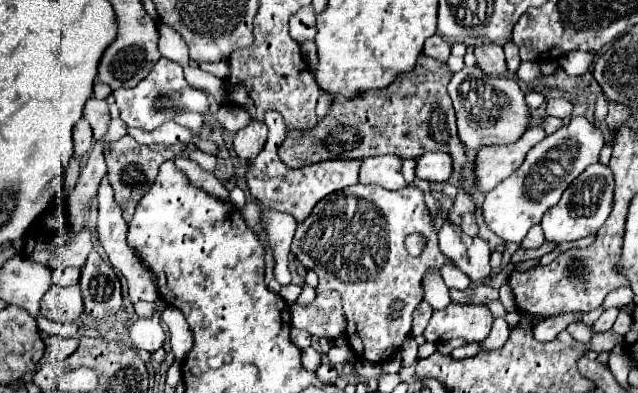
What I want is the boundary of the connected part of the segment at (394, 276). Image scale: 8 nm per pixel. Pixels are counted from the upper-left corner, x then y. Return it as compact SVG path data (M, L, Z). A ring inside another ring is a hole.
M356 183L350 187L350 191L338 191L322 199L310 217L298 225L294 241L292 241L292 253L296 259L306 267L318 273L320 285L316 291L338 291L344 301L344 313L346 313L346 337L352 347L352 351L368 361L368 363L382 363L390 359L394 353L398 353L402 341L410 335L412 327L412 313L418 307L418 303L424 299L422 289L422 275L426 269L450 263L448 257L444 257L438 249L438 235L434 233L432 217L424 203L424 193L418 187L404 187L398 191L388 191L384 187L376 185L362 185ZM410 233L420 233L426 239L426 247L418 257L410 257L406 251L406 237ZM402 301L404 307L400 309L398 317L392 317L392 303Z

